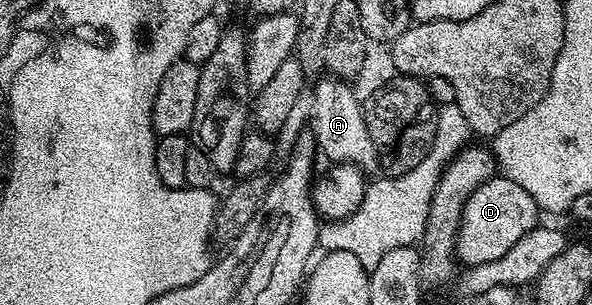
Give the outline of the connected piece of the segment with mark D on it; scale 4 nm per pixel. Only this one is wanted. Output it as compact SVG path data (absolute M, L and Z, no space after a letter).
M495 177L484 181L468 197L462 210L462 220L458 226L458 245L456 255L463 259L466 267L484 265L496 261L520 241L533 227L539 226L540 208L532 201L532 193L520 189L516 181L505 177Z

